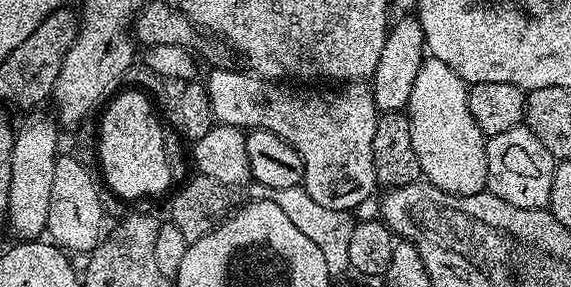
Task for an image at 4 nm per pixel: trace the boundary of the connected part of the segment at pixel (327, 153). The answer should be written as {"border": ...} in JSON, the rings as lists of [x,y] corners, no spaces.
{"border":[[[236,69],[207,71],[212,117],[217,123],[238,126],[245,132],[274,132],[274,136],[289,142],[302,156],[303,188],[322,208],[352,212],[362,200],[377,193],[372,149],[378,111],[371,85],[363,86],[363,81],[352,80],[321,94],[299,94],[288,87],[291,85]]]}

